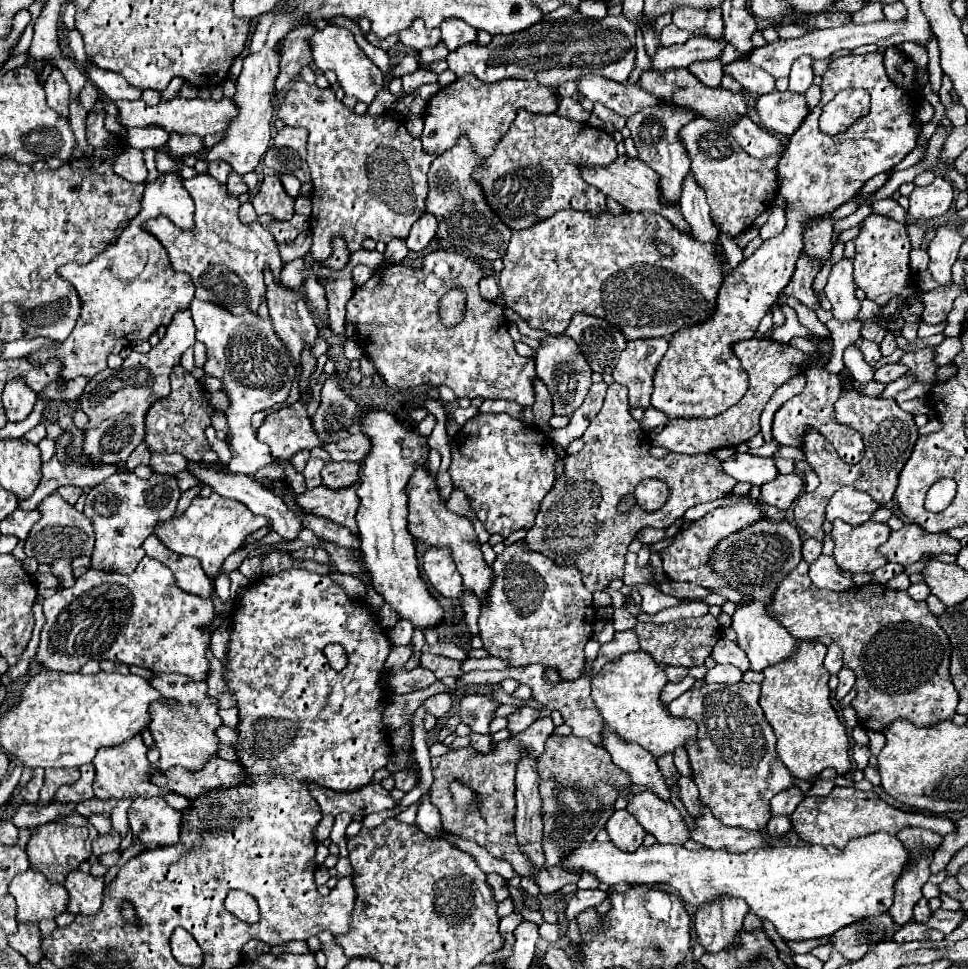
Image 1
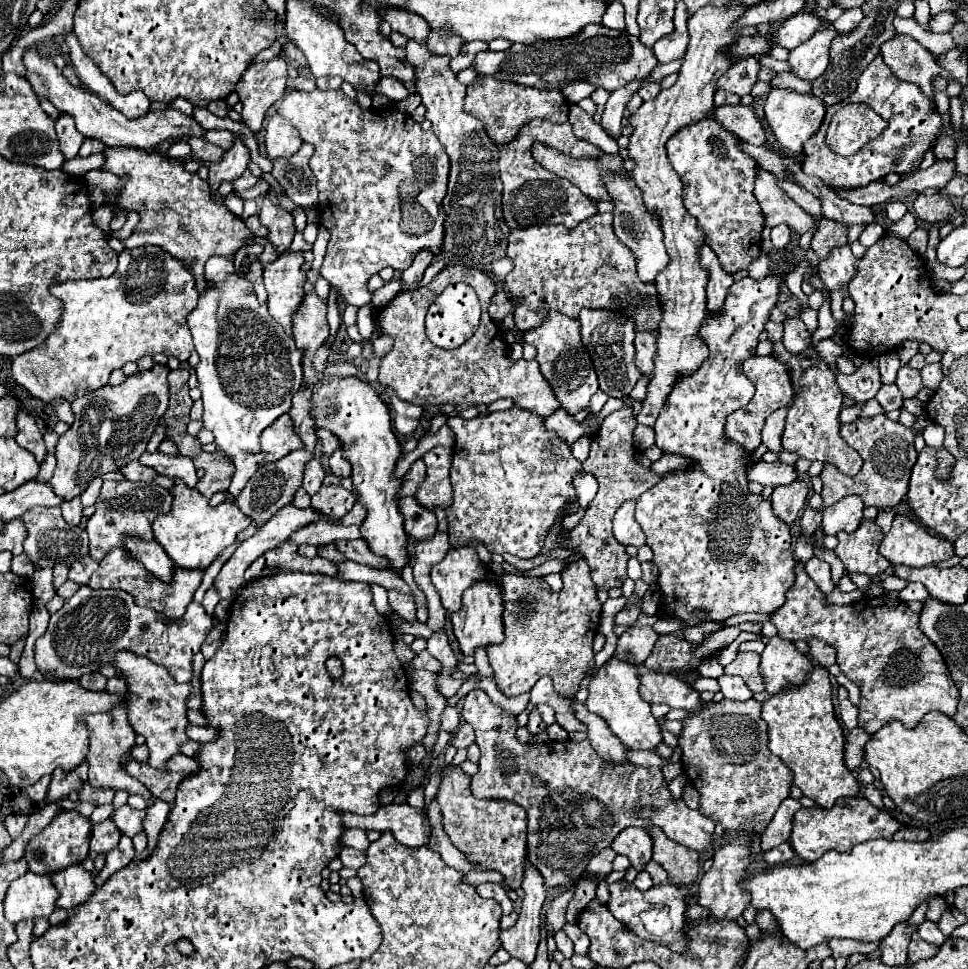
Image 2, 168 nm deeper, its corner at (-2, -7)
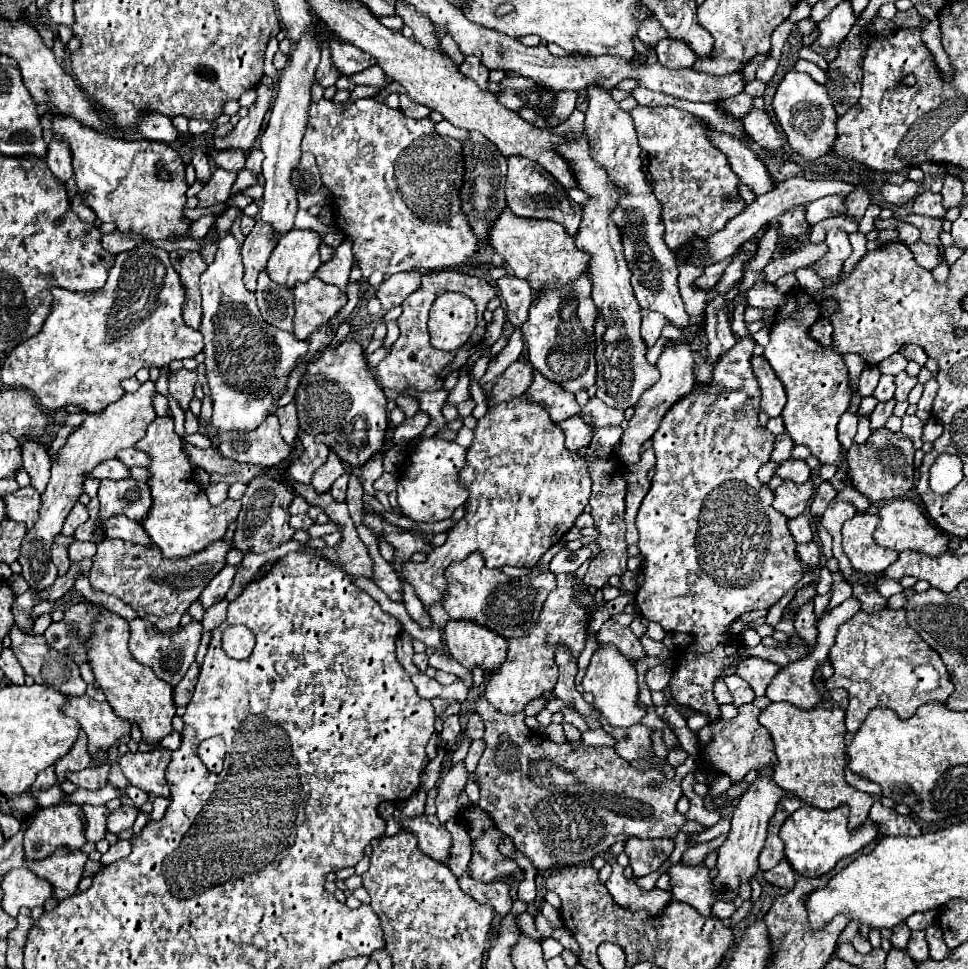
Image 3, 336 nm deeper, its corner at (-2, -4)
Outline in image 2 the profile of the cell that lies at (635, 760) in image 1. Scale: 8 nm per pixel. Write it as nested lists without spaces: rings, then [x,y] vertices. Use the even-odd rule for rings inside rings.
[[[572,703],[572,711],[576,719],[580,719],[588,727],[588,739],[592,749],[610,763],[626,763],[626,747],[616,739],[616,735],[608,729],[606,721],[594,713],[588,713],[582,703]]]

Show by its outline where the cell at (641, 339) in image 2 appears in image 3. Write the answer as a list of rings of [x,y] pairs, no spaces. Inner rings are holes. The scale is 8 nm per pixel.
[[[642,310],[642,338],[646,342],[646,348],[656,344],[664,326],[666,326],[666,320],[664,316],[660,316],[660,312]]]

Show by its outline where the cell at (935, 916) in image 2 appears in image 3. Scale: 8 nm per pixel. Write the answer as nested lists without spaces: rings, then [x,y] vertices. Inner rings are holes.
[[[938,908],[928,910],[928,912],[916,912],[916,914],[908,916],[906,926],[908,926],[910,930],[926,930],[926,926],[936,924],[936,916],[940,916],[940,910],[938,910]]]

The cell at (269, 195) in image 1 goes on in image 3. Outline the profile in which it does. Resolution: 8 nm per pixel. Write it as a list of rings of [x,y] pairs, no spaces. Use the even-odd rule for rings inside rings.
[[[258,220],[254,230],[248,234],[248,238],[242,244],[242,260],[246,268],[244,284],[250,290],[256,288],[256,278],[260,274],[260,268],[266,268],[272,248],[276,248],[276,240],[272,240],[272,228],[268,228],[268,224]]]

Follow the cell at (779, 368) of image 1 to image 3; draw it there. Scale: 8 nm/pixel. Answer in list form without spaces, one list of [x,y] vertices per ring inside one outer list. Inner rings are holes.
[[[752,356],[752,368],[754,374],[760,382],[762,388],[762,402],[760,408],[770,416],[780,416],[784,404],[786,404],[786,392],[784,392],[784,384],[780,382],[780,378],[772,372],[772,366],[768,364],[768,360],[764,356]]]

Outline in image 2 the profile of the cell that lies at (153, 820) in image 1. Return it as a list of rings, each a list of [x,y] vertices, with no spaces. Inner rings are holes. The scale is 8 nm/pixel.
[[[122,805],[114,813],[114,823],[116,823],[116,827],[118,827],[118,831],[122,835],[134,837],[136,833],[142,831],[142,819],[144,819],[144,815],[146,815],[146,811],[138,811],[138,809],[132,809],[128,805]]]

